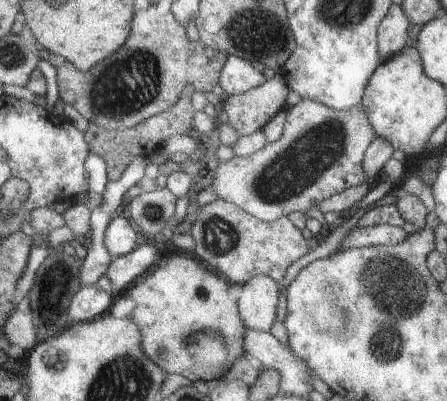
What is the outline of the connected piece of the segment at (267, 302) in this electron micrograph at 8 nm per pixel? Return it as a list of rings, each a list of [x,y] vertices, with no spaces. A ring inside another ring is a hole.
[[[264,274],[239,286],[237,302],[240,308],[240,319],[247,328],[270,332],[277,320],[278,294],[278,283]]]

